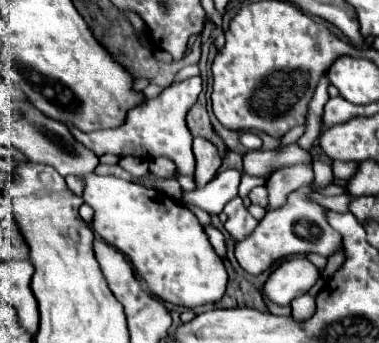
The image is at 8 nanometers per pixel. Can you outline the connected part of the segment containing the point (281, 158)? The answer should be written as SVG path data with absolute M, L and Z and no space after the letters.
M290 143L286 147L278 147L272 151L248 151L244 155L244 173L254 177L270 177L280 167L304 163L310 159L310 153L302 149L298 143Z

